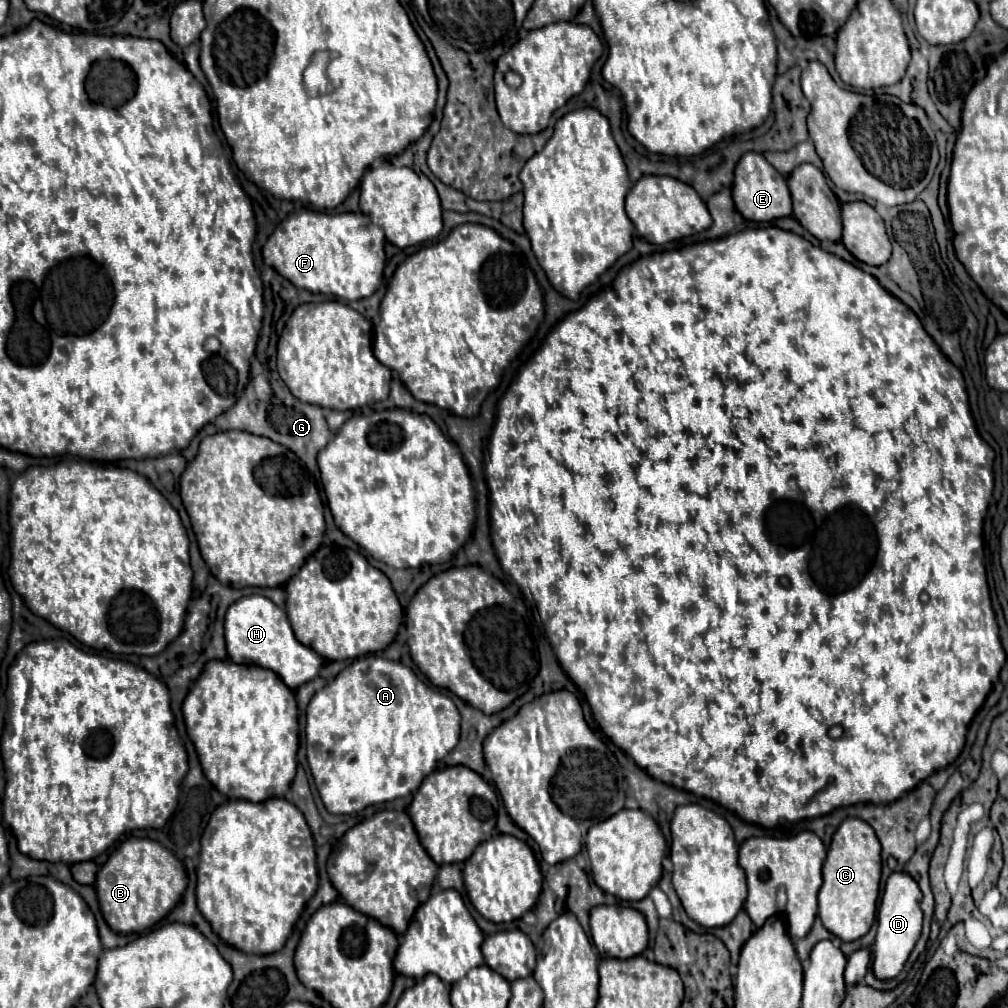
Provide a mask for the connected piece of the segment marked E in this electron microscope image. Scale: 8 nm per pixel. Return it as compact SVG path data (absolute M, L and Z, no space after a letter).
M746 153L734 171L734 187L732 187L732 197L736 203L736 209L742 213L744 219L756 221L756 223L770 223L780 217L790 217L792 215L792 201L788 193L788 183L784 175L776 173L772 165L764 159L760 153Z

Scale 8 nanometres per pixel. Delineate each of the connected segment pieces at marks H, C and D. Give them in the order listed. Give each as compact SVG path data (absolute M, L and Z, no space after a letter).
M262 595L242 597L230 605L224 619L224 639L232 663L258 665L270 669L290 689L298 689L300 685L312 681L322 667L322 657L316 651L300 645L300 641L296 641L286 611L282 611Z
M848 817L832 837L824 863L824 885L818 891L818 917L840 941L850 943L870 931L876 919L880 873L880 841L874 829L866 821Z
M892 873L888 877L888 883L886 883L886 889L882 895L882 903L880 903L880 911L878 911L876 941L872 945L872 953L874 953L872 971L878 979L882 979L882 981L896 979L900 975L904 963L908 961L908 957L920 937L920 931L922 931L920 901L922 901L922 893L920 893L920 887L916 885L916 881L912 881L912 877L908 877L906 873Z

